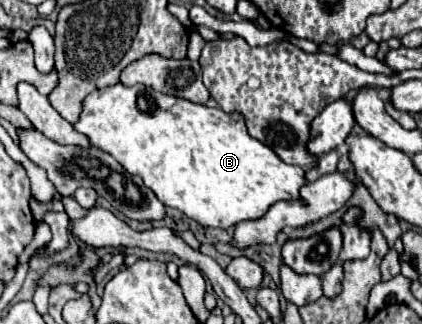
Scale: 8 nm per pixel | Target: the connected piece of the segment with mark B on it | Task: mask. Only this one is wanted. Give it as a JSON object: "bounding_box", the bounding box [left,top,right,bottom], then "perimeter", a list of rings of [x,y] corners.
{"bounding_box":[75,82,307,228],"perimeter":[[[119,82],[91,92],[83,102],[75,130],[85,134],[93,146],[111,154],[129,174],[141,176],[165,206],[181,210],[205,228],[229,228],[243,220],[257,220],[279,200],[299,200],[299,190],[307,184],[301,166],[285,164],[269,146],[247,134],[245,120],[239,112],[227,114],[221,108],[193,104],[143,84],[123,86]]]}

